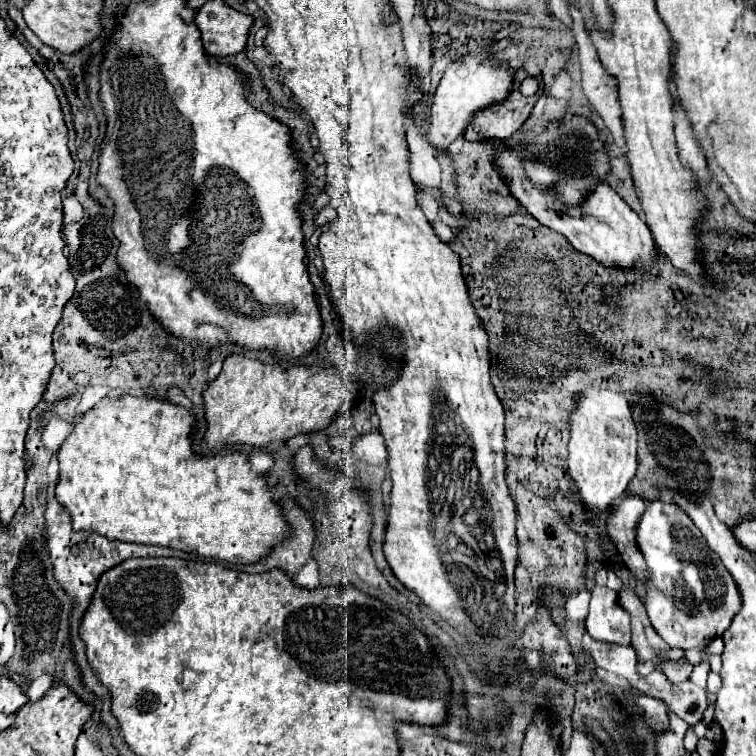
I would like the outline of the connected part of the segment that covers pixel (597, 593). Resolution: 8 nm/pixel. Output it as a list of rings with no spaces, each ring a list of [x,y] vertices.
[[[595,584],[591,588],[591,608],[585,626],[595,640],[629,646],[629,614],[617,604],[617,592],[607,586]]]

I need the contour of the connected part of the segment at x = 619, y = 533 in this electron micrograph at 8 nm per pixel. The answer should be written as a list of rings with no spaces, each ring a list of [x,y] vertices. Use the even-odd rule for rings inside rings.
[[[625,494],[615,512],[607,518],[607,534],[611,542],[623,558],[623,564],[641,582],[645,582],[645,560],[641,552],[637,552],[637,544],[633,544],[633,528],[637,526],[637,516],[643,510],[645,500],[639,494]]]

